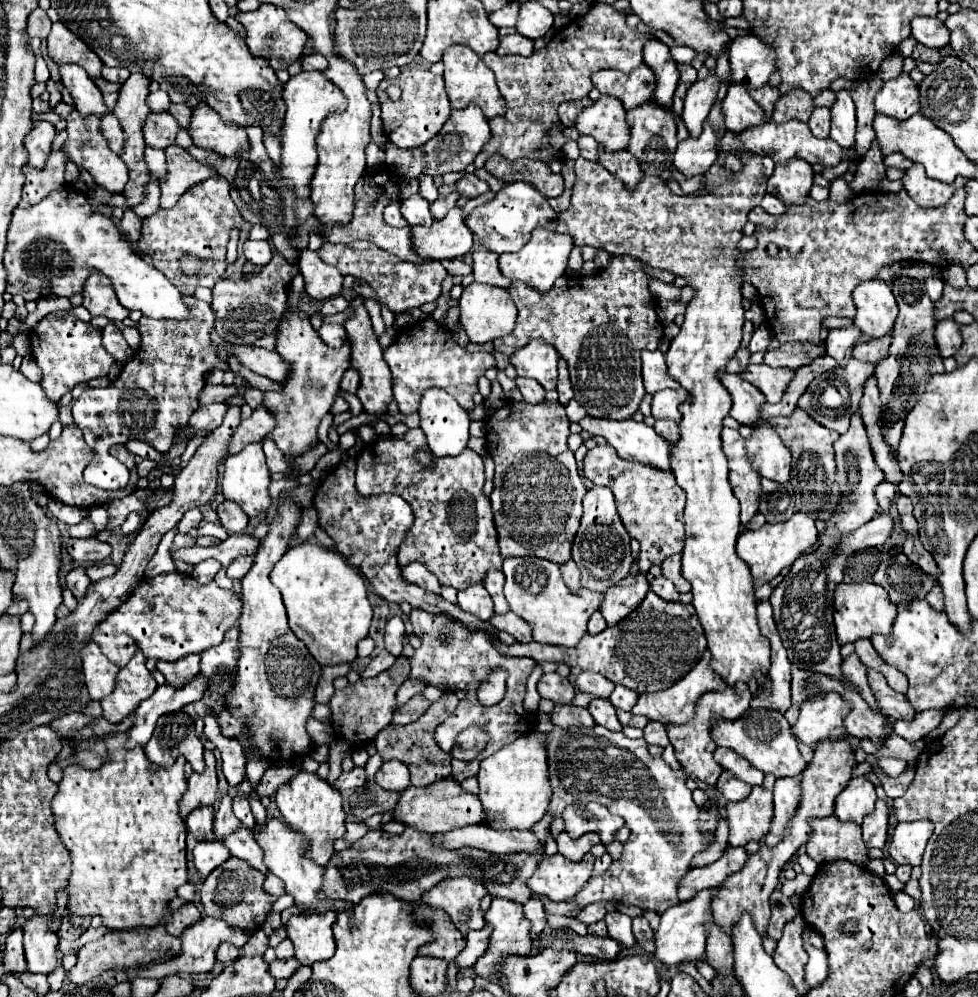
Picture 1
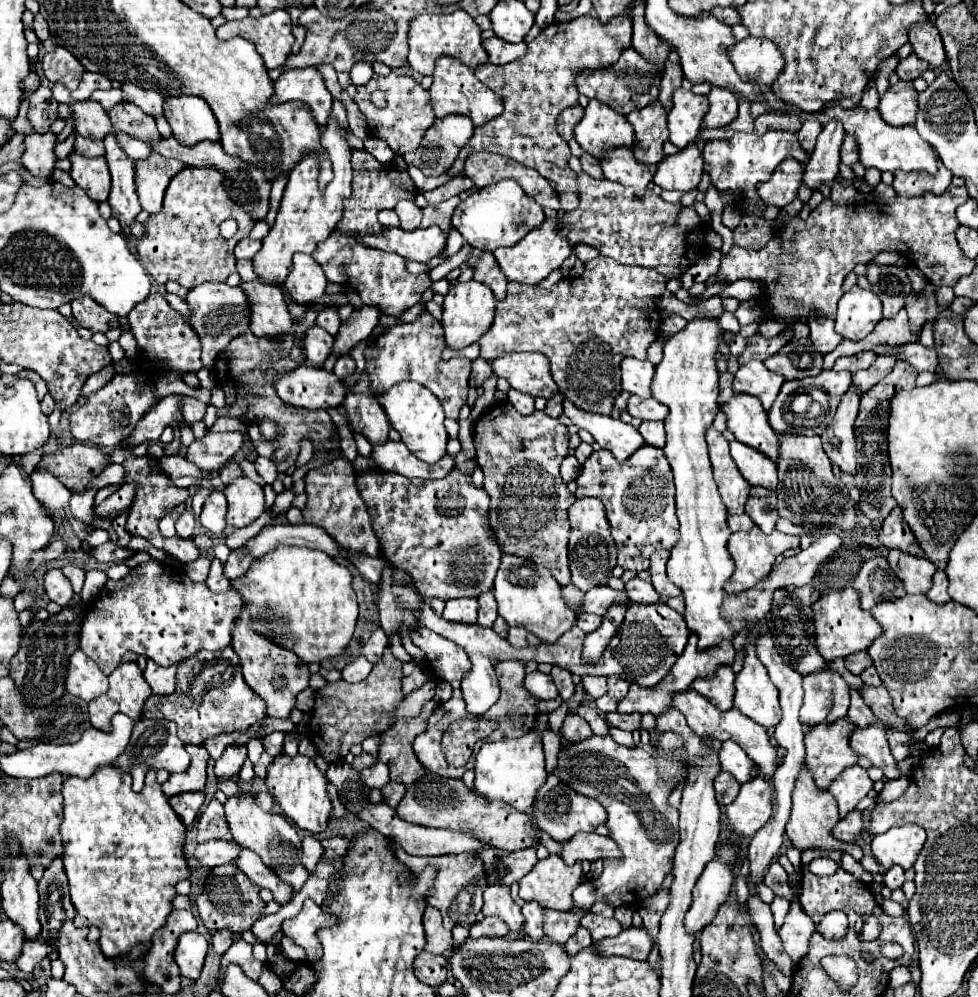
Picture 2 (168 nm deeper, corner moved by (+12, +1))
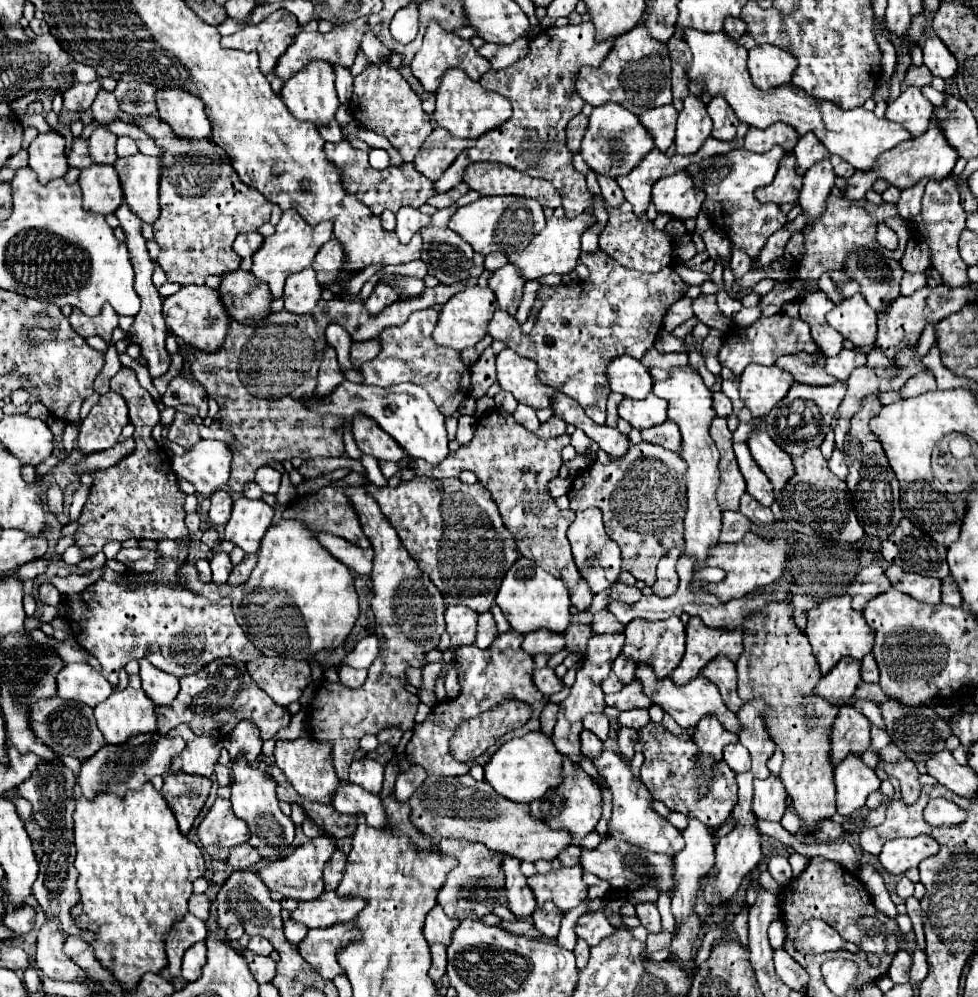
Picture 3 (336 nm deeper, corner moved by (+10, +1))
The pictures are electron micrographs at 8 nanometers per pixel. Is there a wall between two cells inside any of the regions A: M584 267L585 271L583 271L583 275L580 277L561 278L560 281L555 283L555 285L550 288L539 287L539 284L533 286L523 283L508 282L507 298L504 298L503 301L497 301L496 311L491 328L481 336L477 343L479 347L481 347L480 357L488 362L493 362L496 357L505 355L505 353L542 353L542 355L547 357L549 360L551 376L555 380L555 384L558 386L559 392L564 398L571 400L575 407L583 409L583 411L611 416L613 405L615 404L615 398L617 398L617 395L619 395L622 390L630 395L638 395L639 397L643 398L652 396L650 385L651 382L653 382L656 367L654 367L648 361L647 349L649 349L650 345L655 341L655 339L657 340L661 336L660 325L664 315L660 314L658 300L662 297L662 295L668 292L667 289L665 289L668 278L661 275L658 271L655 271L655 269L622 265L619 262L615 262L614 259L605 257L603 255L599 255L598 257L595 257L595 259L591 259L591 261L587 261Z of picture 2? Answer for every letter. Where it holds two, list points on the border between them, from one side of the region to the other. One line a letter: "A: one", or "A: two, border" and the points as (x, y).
A: two, border (646, 358), (627, 356), (620, 363), (621, 390)

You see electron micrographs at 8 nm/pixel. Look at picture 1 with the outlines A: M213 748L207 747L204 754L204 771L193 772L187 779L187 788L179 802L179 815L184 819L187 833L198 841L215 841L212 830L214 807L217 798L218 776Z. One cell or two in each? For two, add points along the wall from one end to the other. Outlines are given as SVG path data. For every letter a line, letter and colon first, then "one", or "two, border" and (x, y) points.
A: two, border (211, 806), (204, 805), (198, 807), (184, 819)

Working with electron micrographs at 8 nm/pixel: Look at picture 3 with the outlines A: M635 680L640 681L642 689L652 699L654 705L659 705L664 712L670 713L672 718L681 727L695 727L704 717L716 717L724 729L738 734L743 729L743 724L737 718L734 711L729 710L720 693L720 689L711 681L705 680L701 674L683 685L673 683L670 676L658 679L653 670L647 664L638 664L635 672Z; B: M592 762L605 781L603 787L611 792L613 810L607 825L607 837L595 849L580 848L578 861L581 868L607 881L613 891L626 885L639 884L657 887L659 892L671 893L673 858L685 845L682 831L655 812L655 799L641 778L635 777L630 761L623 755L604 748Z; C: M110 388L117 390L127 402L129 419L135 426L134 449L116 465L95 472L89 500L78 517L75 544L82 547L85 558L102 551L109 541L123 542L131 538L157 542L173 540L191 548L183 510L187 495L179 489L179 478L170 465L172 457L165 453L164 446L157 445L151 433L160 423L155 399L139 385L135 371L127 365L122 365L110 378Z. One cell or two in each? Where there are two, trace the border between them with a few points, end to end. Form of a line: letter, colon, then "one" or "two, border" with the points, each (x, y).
A: one
B: two, border (607, 837), (610, 836), (624, 840), (650, 852), (665, 854), (672, 858)
C: one

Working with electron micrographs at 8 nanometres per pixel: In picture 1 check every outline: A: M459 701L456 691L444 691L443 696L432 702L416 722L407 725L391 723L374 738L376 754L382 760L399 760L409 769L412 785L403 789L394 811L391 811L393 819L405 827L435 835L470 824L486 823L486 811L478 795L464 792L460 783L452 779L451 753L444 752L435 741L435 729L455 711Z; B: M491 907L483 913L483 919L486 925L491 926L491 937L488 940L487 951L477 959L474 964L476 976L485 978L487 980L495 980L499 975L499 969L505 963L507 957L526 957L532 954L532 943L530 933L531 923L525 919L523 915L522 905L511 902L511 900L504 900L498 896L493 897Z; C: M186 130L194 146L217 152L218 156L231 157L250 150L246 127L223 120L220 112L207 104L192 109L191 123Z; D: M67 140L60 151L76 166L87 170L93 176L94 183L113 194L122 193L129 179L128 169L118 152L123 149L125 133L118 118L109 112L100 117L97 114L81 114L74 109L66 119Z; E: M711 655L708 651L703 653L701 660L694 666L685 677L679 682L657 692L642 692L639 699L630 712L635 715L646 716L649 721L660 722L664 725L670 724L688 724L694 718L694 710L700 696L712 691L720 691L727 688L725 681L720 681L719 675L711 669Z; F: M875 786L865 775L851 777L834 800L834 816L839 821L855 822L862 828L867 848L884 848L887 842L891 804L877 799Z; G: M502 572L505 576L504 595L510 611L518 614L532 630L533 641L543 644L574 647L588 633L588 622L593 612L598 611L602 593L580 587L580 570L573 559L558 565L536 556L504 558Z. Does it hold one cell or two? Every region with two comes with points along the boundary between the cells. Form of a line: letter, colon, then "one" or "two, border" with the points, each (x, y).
A: two, border (450, 777), (425, 786), (412, 785)
B: one
C: one
D: two, border (101, 117), (100, 130), (102, 135), (107, 144), (117, 153)
E: one
F: two, border (878, 799), (870, 812), (860, 825)
G: two, border (560, 565), (559, 571), (564, 582), (572, 590), (580, 587)

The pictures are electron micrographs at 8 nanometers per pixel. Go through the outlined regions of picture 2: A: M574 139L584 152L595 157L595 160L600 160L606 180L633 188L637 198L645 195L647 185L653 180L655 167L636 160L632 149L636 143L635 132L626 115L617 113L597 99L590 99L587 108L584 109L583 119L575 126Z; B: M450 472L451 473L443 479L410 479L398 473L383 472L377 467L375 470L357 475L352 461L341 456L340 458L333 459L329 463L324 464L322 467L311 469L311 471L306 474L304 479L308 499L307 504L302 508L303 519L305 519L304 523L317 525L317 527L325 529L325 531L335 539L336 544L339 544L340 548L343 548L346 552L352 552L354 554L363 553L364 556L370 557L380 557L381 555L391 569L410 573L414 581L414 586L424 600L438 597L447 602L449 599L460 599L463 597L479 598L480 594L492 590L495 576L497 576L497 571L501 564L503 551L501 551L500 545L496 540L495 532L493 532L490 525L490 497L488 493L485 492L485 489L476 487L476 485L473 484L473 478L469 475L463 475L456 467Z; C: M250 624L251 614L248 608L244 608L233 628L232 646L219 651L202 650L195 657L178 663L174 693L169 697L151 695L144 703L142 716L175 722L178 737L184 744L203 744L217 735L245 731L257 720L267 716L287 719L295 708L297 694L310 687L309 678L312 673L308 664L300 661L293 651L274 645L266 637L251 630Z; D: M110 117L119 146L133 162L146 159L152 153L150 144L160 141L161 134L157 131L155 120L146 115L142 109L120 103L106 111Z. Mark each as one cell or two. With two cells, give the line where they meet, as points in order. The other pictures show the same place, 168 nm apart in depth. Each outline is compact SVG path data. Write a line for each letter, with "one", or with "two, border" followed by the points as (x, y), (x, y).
A: two, border (631, 148), (629, 146), (610, 148), (600, 160)
B: two, border (357, 475), (355, 485), (358, 495), (370, 515), (372, 531), (377, 537), (381, 554)
C: two, border (232, 646), (239, 659), (243, 679), (263, 701), (265, 712), (268, 715)
D: two, border (115, 133), (122, 131), (130, 136), (140, 138), (149, 144)

